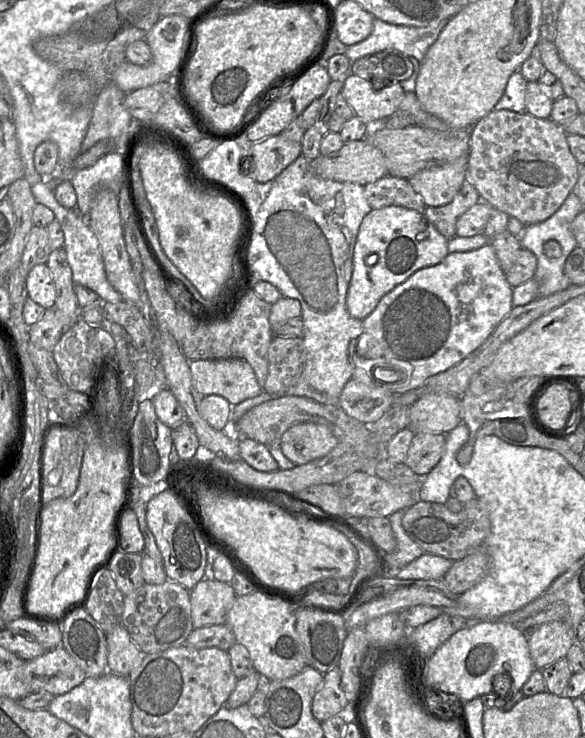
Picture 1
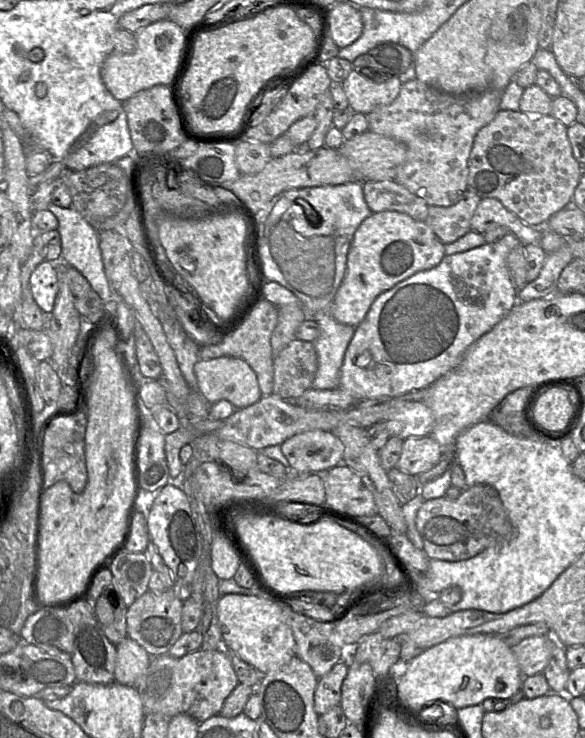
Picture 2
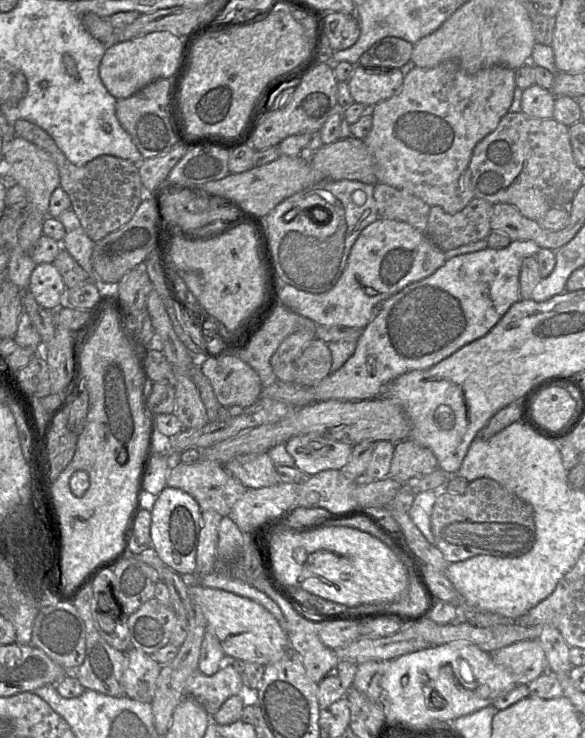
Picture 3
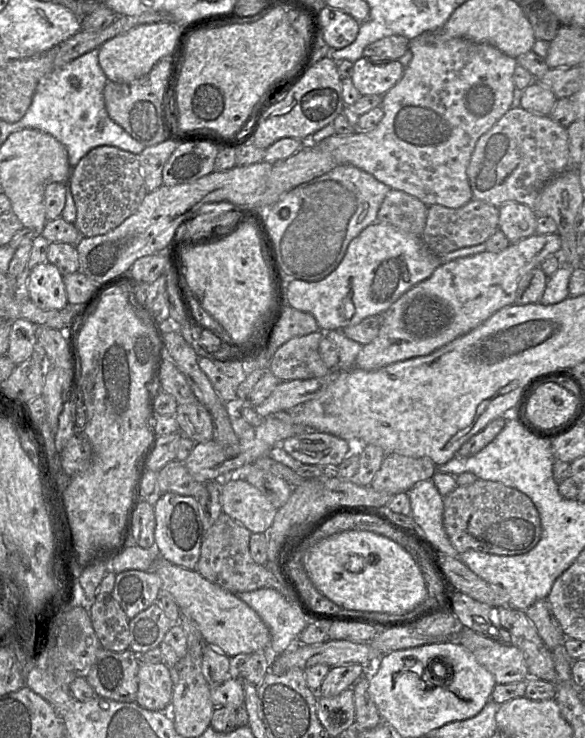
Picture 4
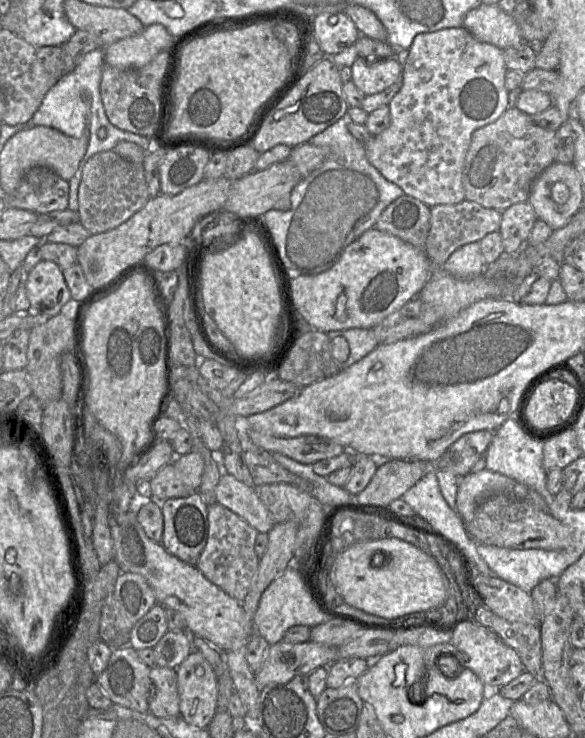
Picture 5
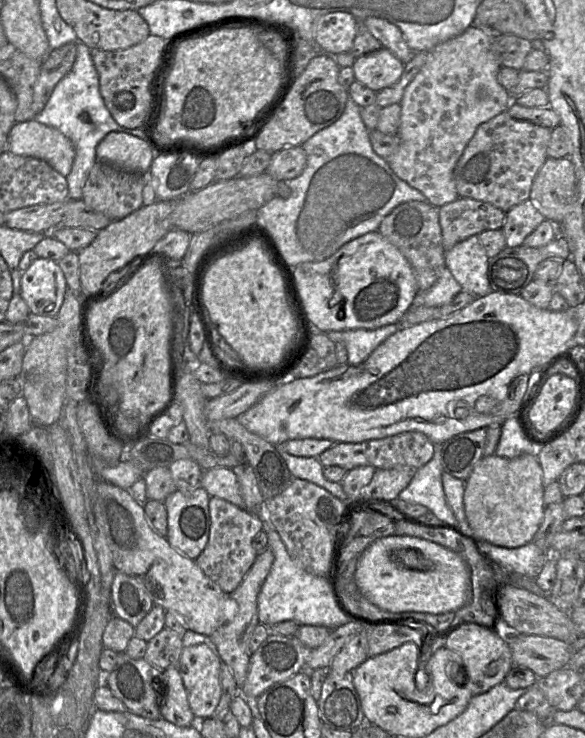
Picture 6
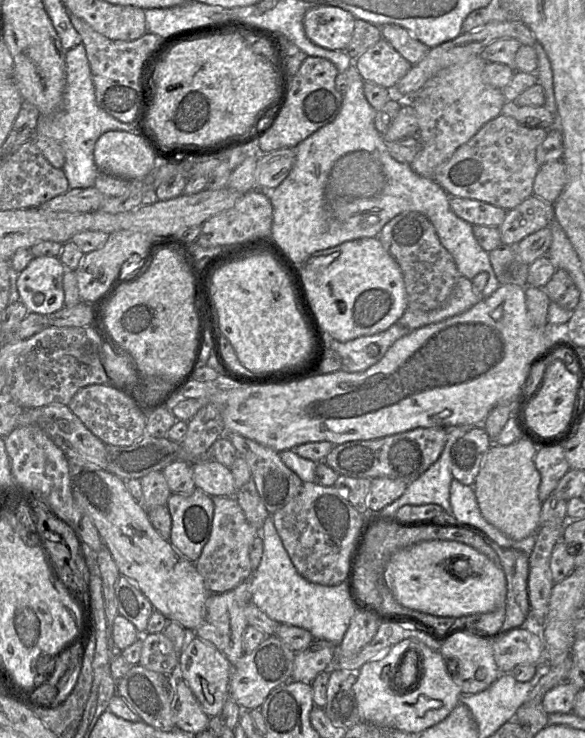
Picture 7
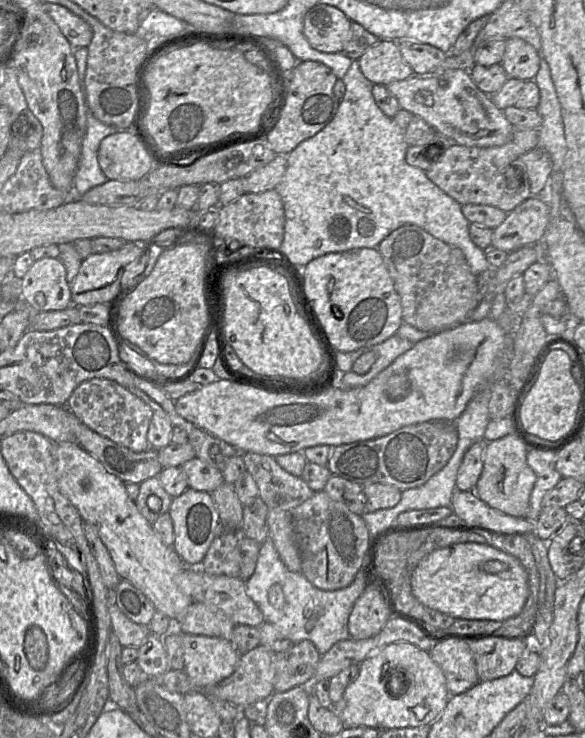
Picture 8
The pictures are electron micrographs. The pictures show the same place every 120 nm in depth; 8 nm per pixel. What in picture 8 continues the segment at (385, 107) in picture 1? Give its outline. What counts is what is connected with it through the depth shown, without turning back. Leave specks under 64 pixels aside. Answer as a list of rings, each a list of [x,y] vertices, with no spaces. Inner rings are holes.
[[[379,40],[358,61],[362,73],[373,84],[386,86],[414,75],[394,40]]]

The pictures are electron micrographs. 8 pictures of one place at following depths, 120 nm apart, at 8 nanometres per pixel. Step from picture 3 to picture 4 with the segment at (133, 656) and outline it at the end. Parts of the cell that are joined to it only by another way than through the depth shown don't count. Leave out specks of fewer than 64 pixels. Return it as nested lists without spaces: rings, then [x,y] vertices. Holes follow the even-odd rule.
[[[140,661],[135,700],[140,707],[151,711],[168,711],[173,687],[171,668],[166,664]]]

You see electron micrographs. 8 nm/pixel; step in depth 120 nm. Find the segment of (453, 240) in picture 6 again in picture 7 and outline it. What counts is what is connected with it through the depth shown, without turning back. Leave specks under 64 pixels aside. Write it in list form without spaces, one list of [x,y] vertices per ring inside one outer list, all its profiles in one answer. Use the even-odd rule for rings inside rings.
[[[450,197],[450,207],[456,216],[474,225],[497,227],[504,222],[507,210],[483,201]]]

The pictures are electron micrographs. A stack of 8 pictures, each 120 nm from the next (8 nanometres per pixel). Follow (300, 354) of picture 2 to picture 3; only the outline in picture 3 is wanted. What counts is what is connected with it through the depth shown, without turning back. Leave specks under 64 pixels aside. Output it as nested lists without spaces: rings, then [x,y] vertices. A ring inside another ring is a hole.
[[[314,338],[295,363],[293,384],[313,386],[330,374],[331,353],[327,344]]]

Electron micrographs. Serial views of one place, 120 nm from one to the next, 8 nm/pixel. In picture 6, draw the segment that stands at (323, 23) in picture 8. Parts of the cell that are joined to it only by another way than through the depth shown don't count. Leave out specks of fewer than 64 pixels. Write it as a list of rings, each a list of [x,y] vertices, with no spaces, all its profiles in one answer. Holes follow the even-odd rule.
[[[330,12],[316,20],[315,40],[322,51],[349,52],[358,30],[358,19],[349,12]]]

